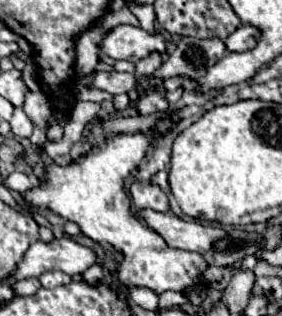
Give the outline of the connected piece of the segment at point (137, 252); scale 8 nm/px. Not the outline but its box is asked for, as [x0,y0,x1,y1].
[20,127,208,295]

